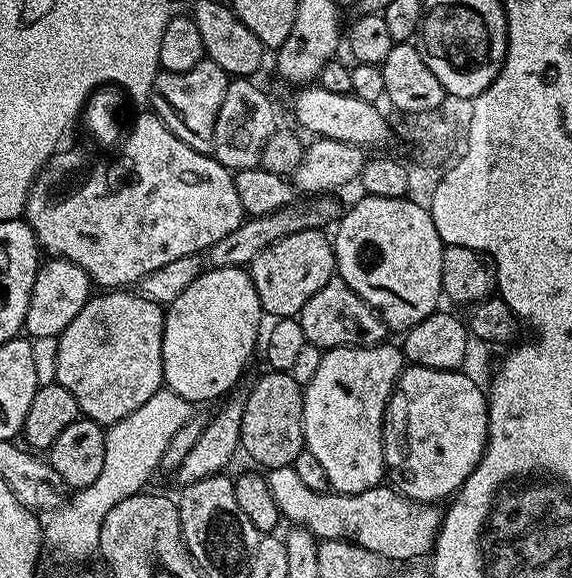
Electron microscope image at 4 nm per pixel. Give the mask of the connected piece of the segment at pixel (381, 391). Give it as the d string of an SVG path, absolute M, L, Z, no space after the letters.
M382 344L379 346L336 346L334 350L326 350L319 360L319 368L315 371L315 376L303 387L305 392L305 403L303 404L303 424L305 425L305 449L319 460L319 465L327 472L327 480L330 487L339 494L358 494L367 492L371 488L382 485L386 481L387 471L385 468L385 412L389 404L389 398L395 392L397 379L401 376L401 371L405 369L407 363L400 345L389 346Z

